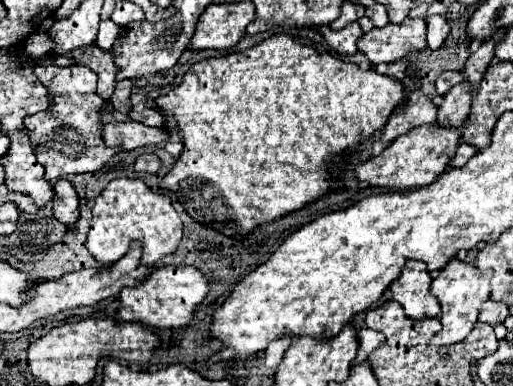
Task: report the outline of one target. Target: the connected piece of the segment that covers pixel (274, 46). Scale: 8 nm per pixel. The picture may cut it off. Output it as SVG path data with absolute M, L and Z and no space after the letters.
M273 35L265 41L261 41L255 47L249 47L245 51L239 53L231 53L231 55L223 55L223 57L211 57L211 59L203 59L199 63L193 65L193 71L187 71L183 75L183 81L173 87L169 93L165 93L163 97L157 97L155 103L159 109L163 109L165 113L171 113L175 117L175 121L179 123L179 131L183 137L183 151L181 155L175 159L173 167L169 169L169 173L161 179L161 189L169 189L177 195L177 201L185 207L185 211L199 223L211 225L217 231L221 231L223 235L229 235L233 239L241 239L245 235L249 235L257 225L279 219L287 213L293 213L301 207L305 207L307 203L319 199L321 195L325 195L329 189L335 187L335 183L329 179L327 167L329 167L329 159L337 153L345 153L349 147L361 143L365 137L373 135L373 131L383 129L383 125L387 123L393 107L397 107L399 103L405 101L403 95L403 85L387 75L375 73L375 69L361 69L355 63L345 63L339 57L333 57L329 53L319 53L313 45L305 45L301 41L297 41L291 35Z

